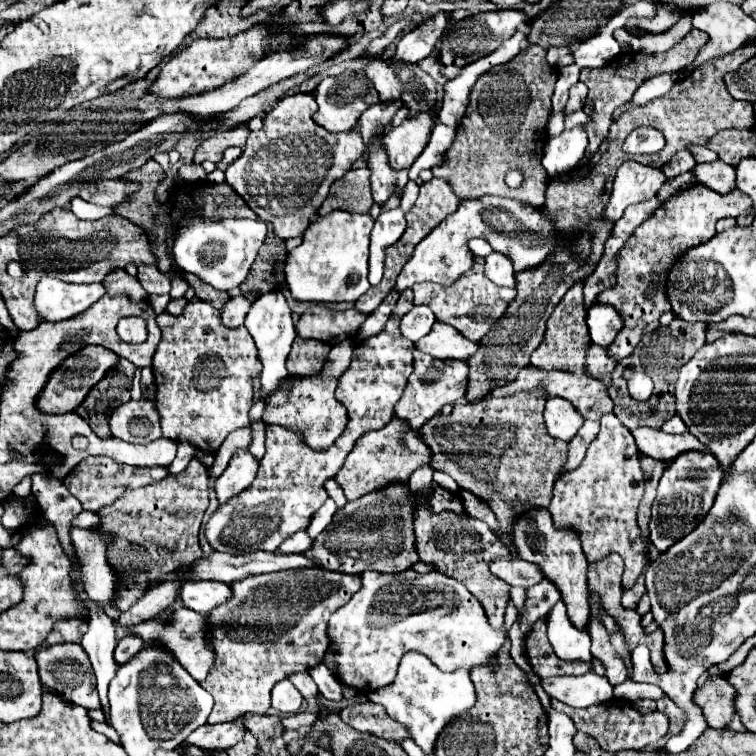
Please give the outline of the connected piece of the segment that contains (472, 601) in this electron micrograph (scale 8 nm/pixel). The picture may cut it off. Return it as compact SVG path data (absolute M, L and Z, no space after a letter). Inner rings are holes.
M364 572L362 574L362 590L358 594L354 594L348 604L338 608L328 620L330 642L336 646L336 662L338 662L336 676L340 682L346 682L360 692L372 692L372 690L384 688L384 686L392 684L392 680L396 678L396 668L398 668L402 656L410 650L422 652L424 656L428 656L432 660L432 664L436 664L444 672L452 672L456 668L470 670L480 664L488 664L488 668L492 668L492 670L500 668L498 666L498 652L506 640L506 626L496 630L488 622L488 616L486 616L480 600L476 600L476 596L472 592L468 592L464 584L460 584L454 578L448 578L444 574L438 574L438 572L424 574L424 616L410 616L410 618L404 618L392 626L374 628L370 612L372 612L372 602L378 596L380 588L382 588L380 572Z

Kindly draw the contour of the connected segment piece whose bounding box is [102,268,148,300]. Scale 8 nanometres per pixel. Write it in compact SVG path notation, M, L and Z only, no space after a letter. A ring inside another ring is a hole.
M118 268L108 272L108 276L104 278L104 288L108 296L118 296L118 294L128 294L132 300L146 300L146 292L144 288L138 284L138 280L134 276L130 276L126 270Z

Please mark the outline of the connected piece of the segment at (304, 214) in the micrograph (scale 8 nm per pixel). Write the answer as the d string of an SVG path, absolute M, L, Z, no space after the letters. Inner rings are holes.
M298 92L294 96L282 98L266 116L260 130L252 132L248 136L248 142L244 146L244 152L238 160L234 160L226 170L226 182L246 200L246 204L262 218L272 222L274 234L282 240L302 236L304 230L310 224L310 216L316 214L322 200L328 194L328 188L334 180L342 178L352 164L364 156L366 144L360 136L360 132L338 132L332 134L326 128L320 128L312 116L316 112L316 98L314 94Z

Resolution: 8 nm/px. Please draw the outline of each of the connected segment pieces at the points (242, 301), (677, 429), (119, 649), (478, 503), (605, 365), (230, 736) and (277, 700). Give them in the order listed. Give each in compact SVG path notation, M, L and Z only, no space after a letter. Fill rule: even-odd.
M236 296L230 298L228 304L224 304L224 308L220 310L220 320L224 326L228 328L238 328L244 324L244 316L250 308L250 300L246 296Z
M674 414L670 420L666 420L666 422L662 424L662 430L664 430L664 432L672 432L672 434L682 434L682 432L686 430L686 426L684 426L684 422L680 420L680 416Z
M132 632L126 634L126 636L118 642L118 646L116 646L116 652L114 652L116 662L118 662L118 664L128 662L128 660L140 650L140 646L142 646L140 636L136 636L136 634L132 634Z
M458 490L458 494L460 494L462 502L464 502L466 514L484 520L492 530L500 528L500 526L496 524L496 516L492 516L492 508L488 508L488 504L486 504L484 500L480 500L478 496L472 496L472 492L464 492L464 490Z
M592 344L588 350L588 358L586 358L586 366L588 366L588 374L594 378L602 378L604 374L610 374L616 368L616 360L612 360L608 356L608 350L604 346Z
M238 720L224 724L204 724L196 728L196 732L192 732L192 736L188 736L184 743L194 744L206 750L226 750L240 742L244 734L244 726Z
M288 678L280 680L280 684L272 688L272 708L278 710L280 714L286 714L286 716L296 714L300 706L302 706L302 696Z

